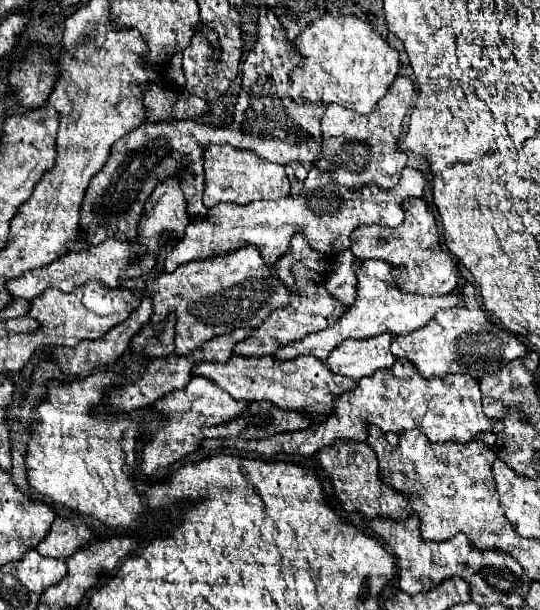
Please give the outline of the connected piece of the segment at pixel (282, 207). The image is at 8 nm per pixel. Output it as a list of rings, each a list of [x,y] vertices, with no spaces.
[[[313,167],[303,183],[303,191],[295,199],[285,197],[277,201],[255,201],[251,205],[219,203],[207,213],[205,219],[191,221],[183,237],[175,237],[175,233],[163,233],[163,247],[169,241],[177,239],[177,245],[167,253],[163,261],[163,271],[169,273],[175,271],[181,263],[229,253],[241,249],[243,245],[255,245],[265,263],[275,263],[289,249],[291,237],[295,233],[305,235],[307,243],[311,245],[311,249],[317,249],[317,253],[327,253],[327,257],[335,257],[339,255],[339,251],[349,249],[349,237],[357,225],[377,223],[383,227],[399,227],[403,223],[401,203],[409,197],[421,197],[423,187],[425,175],[419,169],[411,167],[405,167],[399,183],[387,191],[379,189],[375,183],[369,183],[361,189],[341,189],[329,173],[321,173]]]

